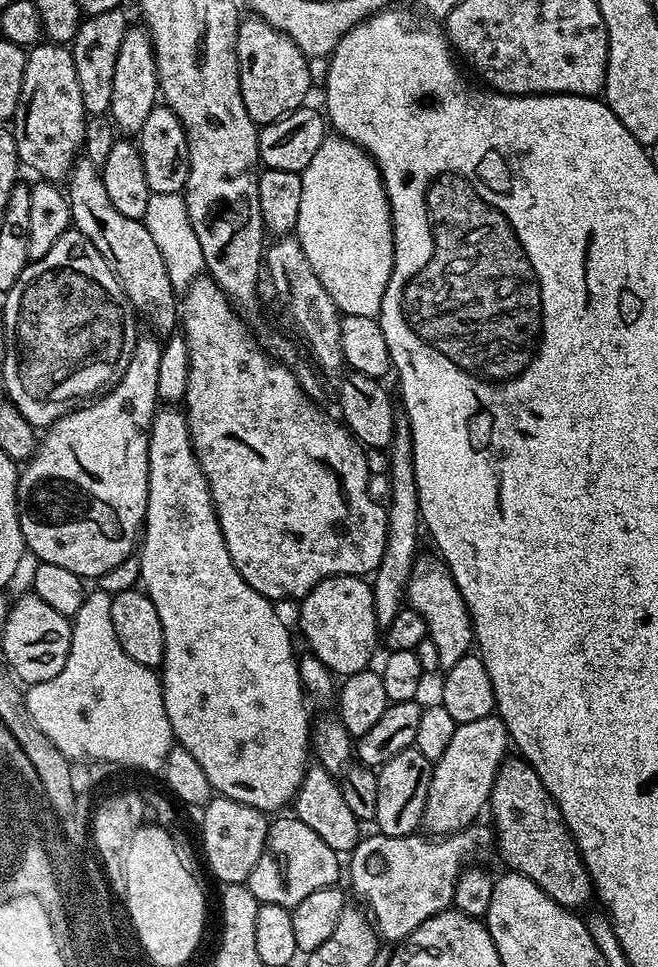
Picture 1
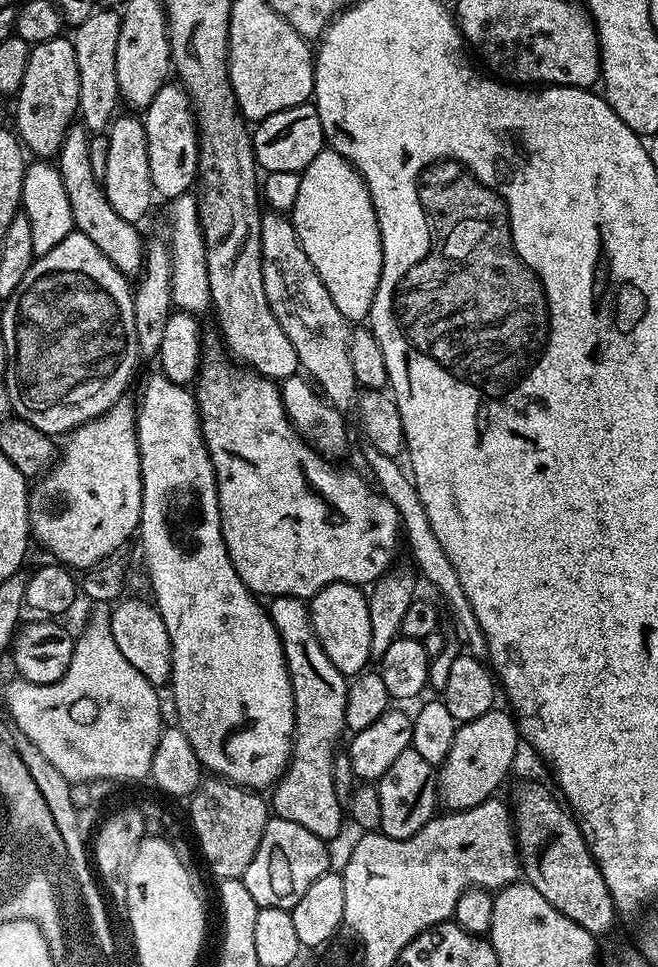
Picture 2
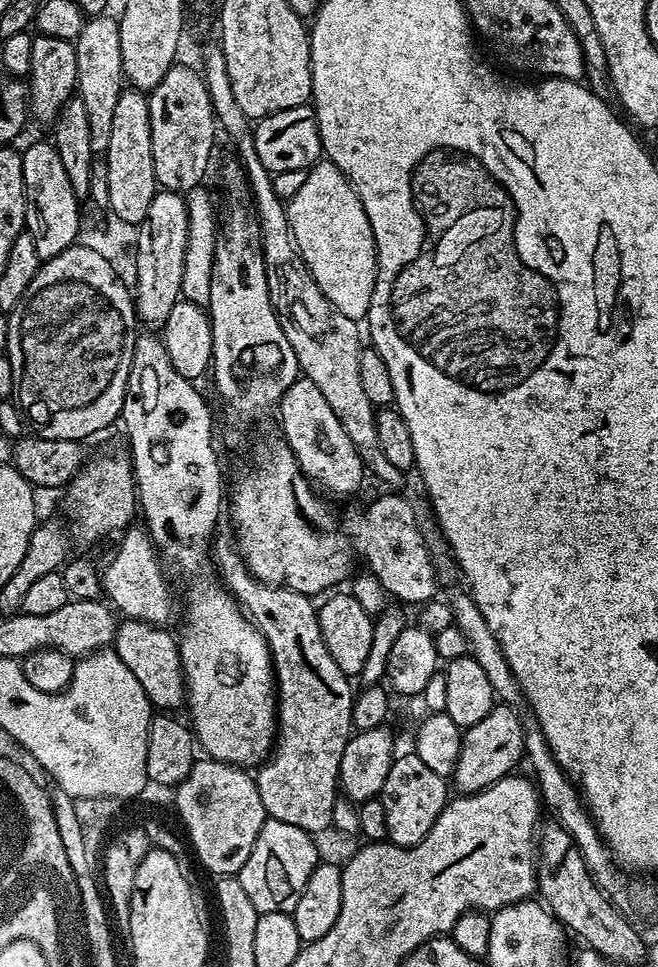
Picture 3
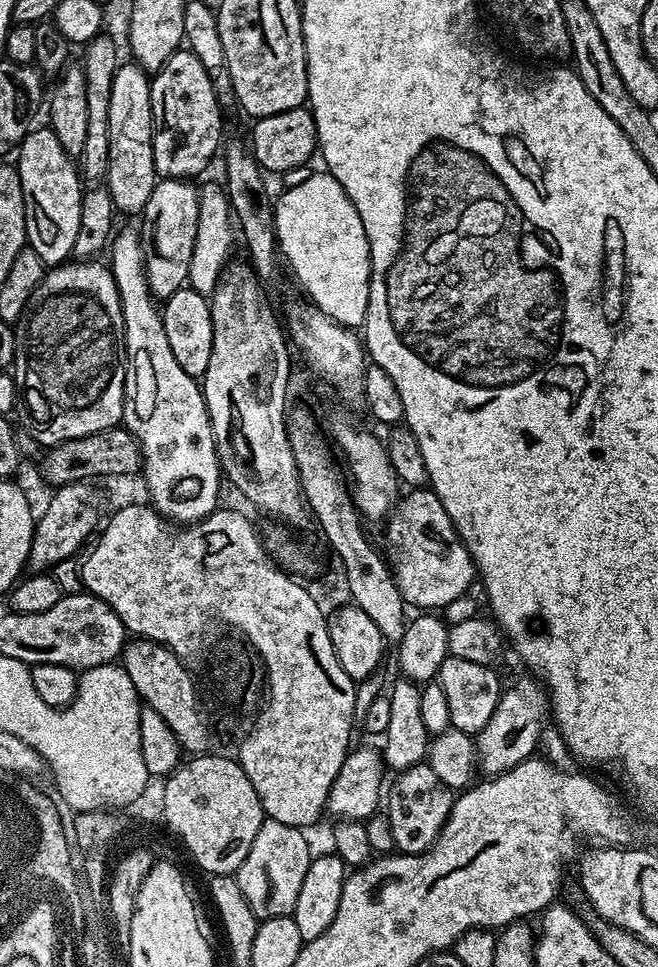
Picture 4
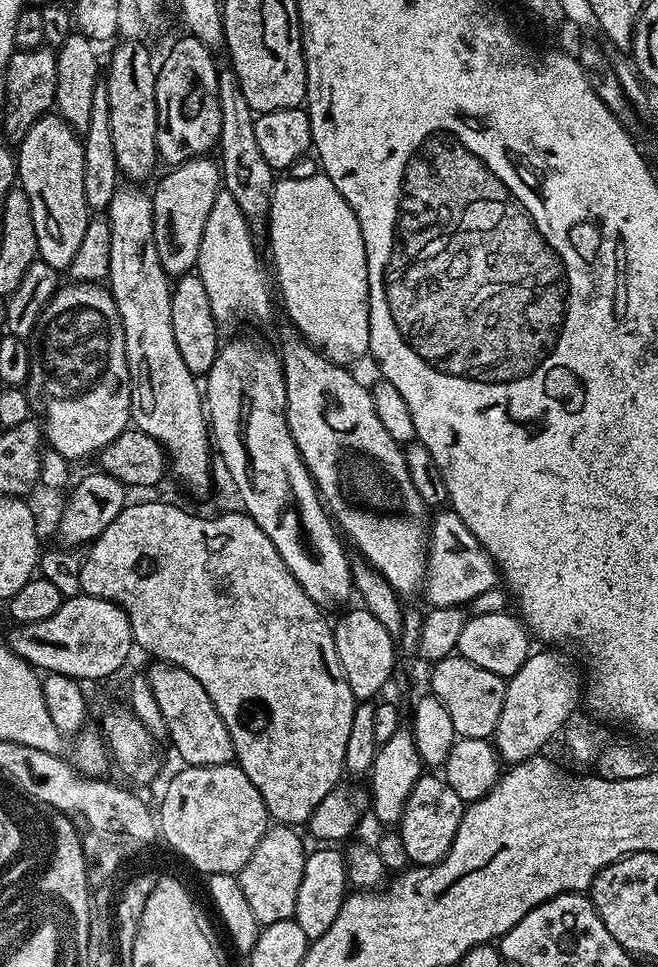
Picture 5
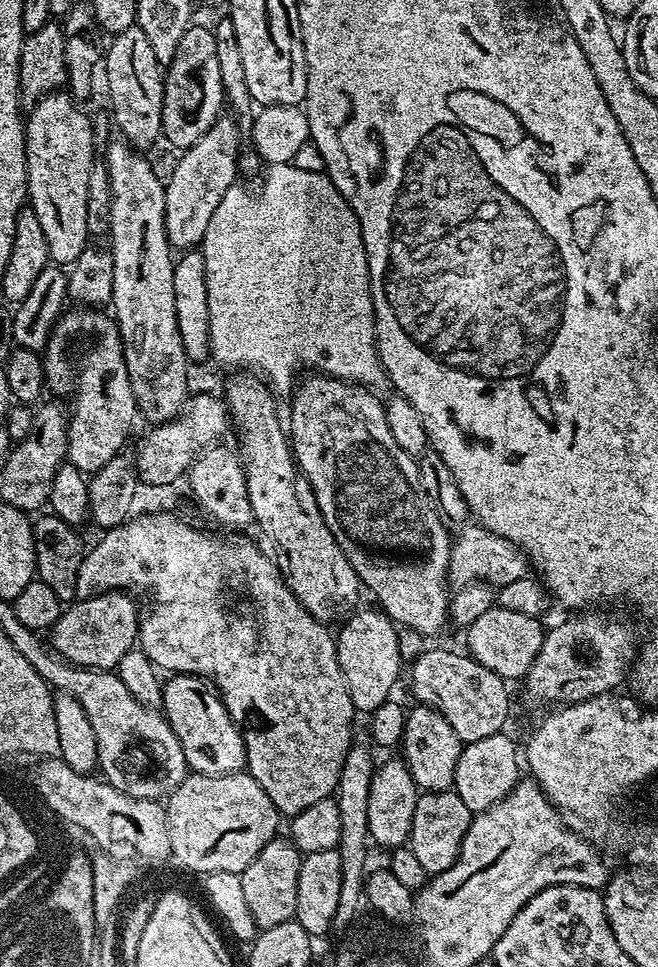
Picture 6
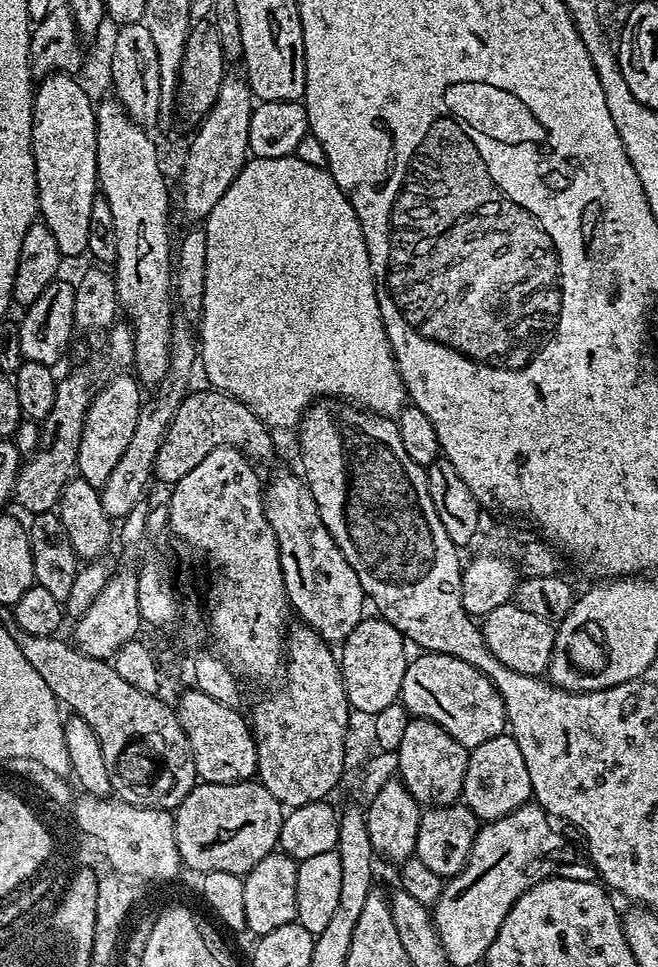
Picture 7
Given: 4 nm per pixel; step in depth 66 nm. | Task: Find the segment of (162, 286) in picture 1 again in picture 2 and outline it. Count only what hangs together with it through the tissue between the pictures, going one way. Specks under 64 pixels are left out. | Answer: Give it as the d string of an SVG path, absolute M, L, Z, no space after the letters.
M74 122L66 130L66 138L62 138L58 153L58 169L65 183L75 231L86 234L86 238L90 238L90 242L94 242L94 246L98 246L98 250L102 250L102 254L114 262L118 271L125 274L139 273L144 266L145 237L140 237L140 228L135 223L120 218L114 212L107 201L103 183L94 178L90 163L90 133L83 123Z

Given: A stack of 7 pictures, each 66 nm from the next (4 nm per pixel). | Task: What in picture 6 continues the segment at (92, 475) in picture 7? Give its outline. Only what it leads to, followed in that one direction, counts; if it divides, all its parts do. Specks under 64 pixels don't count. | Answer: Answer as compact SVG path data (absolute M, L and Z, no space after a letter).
M72 306L61 315L48 336L48 344L42 349L44 379L47 387L60 396L72 396L72 412L68 416L67 463L83 474L97 472L106 462L121 455L124 443L132 432L132 423L138 420L134 390L130 386L130 374L124 361L124 344L115 319L107 311L87 306Z

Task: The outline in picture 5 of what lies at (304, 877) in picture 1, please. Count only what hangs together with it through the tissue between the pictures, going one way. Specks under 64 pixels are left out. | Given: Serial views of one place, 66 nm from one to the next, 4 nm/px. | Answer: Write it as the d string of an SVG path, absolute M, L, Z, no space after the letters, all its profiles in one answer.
M292 826L269 827L258 846L254 846L254 854L250 854L244 869L238 873L242 894L246 894L246 902L250 902L250 910L254 910L254 918L261 926L290 920L296 915L298 886L302 886L306 855L306 847L296 832L299 831Z

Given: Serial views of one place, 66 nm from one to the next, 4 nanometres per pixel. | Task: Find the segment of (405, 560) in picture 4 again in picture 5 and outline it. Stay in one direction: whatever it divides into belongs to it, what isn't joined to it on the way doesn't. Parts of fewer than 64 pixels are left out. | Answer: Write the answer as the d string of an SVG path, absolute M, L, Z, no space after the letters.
M451 510L440 512L431 517L430 527L426 532L428 550L428 569L424 575L422 596L433 608L455 608L467 605L468 601L483 594L486 590L497 587L498 569L490 554L480 545L480 540L470 534L466 522L458 518Z

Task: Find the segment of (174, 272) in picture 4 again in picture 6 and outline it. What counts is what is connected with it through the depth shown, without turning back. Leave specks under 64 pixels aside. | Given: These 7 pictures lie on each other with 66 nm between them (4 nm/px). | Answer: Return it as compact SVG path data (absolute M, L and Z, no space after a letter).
M221 115L219 120L194 142L194 146L183 149L180 161L166 176L164 186L164 234L168 239L168 247L173 250L192 250L203 245L206 226L214 210L218 210L218 202L222 202L222 194L230 190L238 177L238 153L242 133L239 124L231 115Z

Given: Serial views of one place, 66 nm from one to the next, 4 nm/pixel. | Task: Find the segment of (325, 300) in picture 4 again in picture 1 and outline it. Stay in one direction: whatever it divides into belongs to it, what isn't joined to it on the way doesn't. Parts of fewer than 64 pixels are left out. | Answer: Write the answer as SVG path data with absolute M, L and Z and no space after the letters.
M325 135L322 146L318 146L314 159L302 174L302 206L298 206L295 231L304 248L306 262L314 266L318 282L326 286L326 294L330 294L341 313L345 316L379 317L382 294L386 294L386 282L390 282L394 262L392 211L388 205L384 179L363 148L342 136Z

